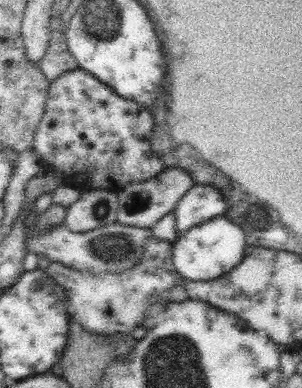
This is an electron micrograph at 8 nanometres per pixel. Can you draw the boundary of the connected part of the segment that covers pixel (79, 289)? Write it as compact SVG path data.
M149 236L144 252L137 265L129 271L117 274L103 274L99 277L71 269L59 262L51 262L43 275L51 276L62 285L67 293L68 307L79 323L88 331L96 333L124 333L132 335L145 321L149 305L163 301L163 295L172 287L183 285L184 278L176 272L172 262L172 243L169 240Z

